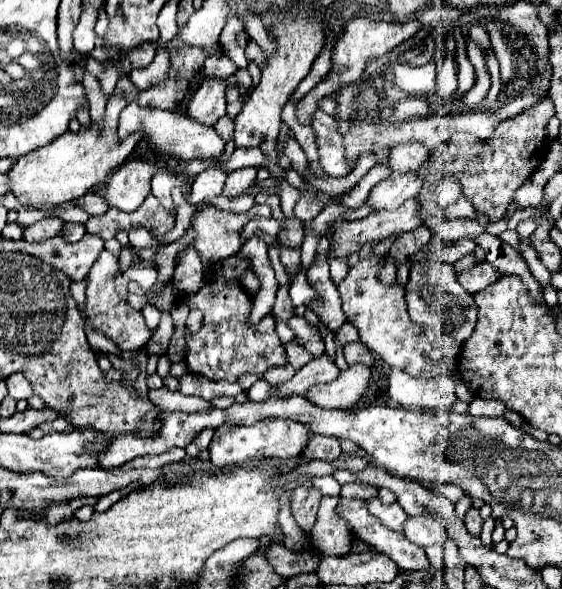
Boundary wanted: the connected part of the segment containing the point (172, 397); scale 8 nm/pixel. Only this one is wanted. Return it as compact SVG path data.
M165 386L157 390L150 390L148 396L156 406L159 406L160 410L173 411L177 409L187 413L194 413L212 407L209 401L197 396L186 396L179 391L172 392Z

